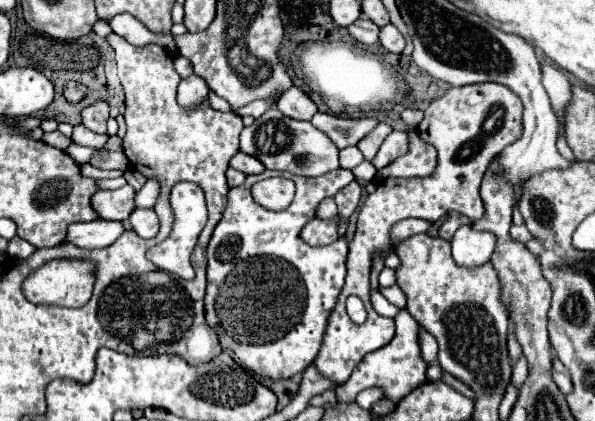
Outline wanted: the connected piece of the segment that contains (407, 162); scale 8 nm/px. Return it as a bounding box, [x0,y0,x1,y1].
[380,131,436,177]

